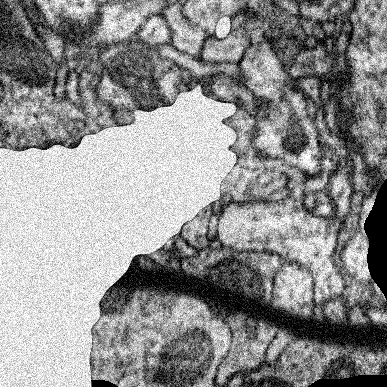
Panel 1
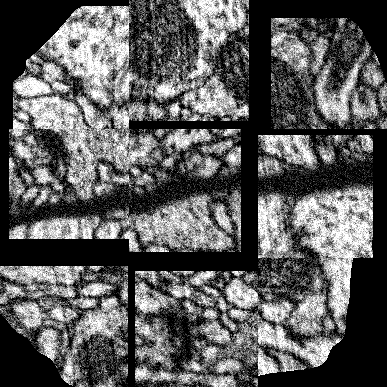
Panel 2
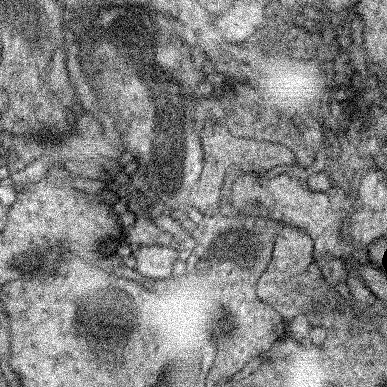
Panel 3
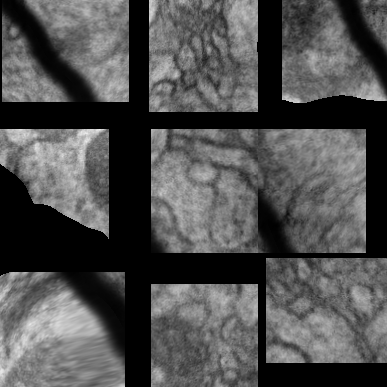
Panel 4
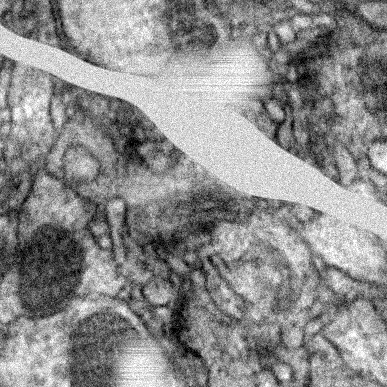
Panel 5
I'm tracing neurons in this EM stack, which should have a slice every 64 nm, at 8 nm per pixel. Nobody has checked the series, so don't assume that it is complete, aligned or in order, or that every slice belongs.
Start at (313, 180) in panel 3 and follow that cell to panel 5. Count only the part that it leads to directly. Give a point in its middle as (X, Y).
(303, 213)

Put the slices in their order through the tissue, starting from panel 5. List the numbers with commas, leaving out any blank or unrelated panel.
5, 2, 4, 3, 1

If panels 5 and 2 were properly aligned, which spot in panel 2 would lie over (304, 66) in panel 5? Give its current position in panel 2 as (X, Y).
(184, 318)

